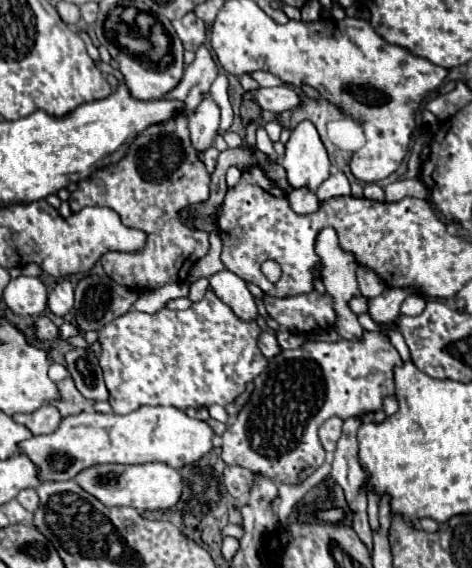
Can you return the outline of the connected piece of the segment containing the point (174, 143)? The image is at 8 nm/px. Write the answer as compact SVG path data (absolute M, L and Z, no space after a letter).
M201 45L197 49L197 57L195 61L185 69L183 79L179 81L179 85L175 89L171 89L167 93L165 99L179 99L185 103L185 109L171 121L161 123L161 125L151 125L147 127L143 133L137 135L137 139L131 143L127 155L117 163L117 165L109 165L103 169L97 169L89 179L81 181L77 185L77 191L71 193L69 197L69 205L71 211L79 211L83 207L89 205L103 205L109 207L113 211L117 211L121 215L121 221L127 227L133 229L141 229L147 233L147 245L143 251L139 253L105 253L101 257L103 269L105 273L119 285L131 287L133 291L147 291L147 289L159 289L167 283L179 283L185 281L189 277L191 267L195 265L197 259L201 259L207 251L209 251L209 237L203 237L201 231L195 231L189 227L187 219L187 211L199 203L205 203L209 199L209 175L205 171L203 161L199 159L199 155L195 153L195 149L191 147L191 139L189 139L189 129L187 129L187 113L193 111L195 107L199 107L199 103L203 101L203 95L209 91L211 83L215 81L219 73L219 67L209 51L207 45Z

